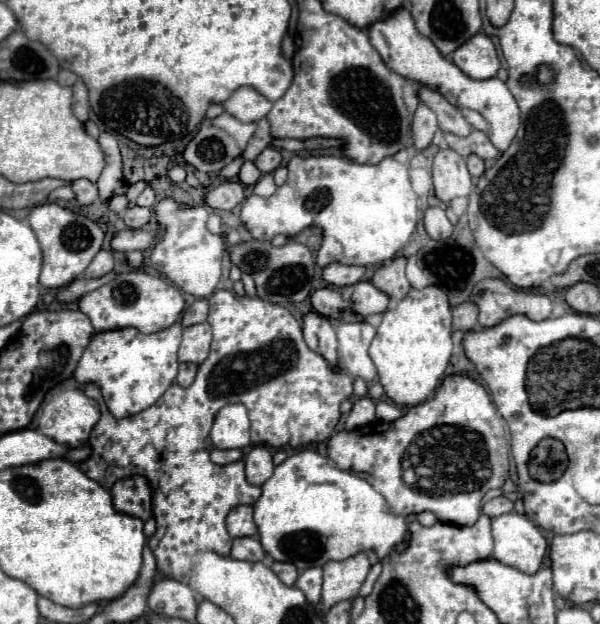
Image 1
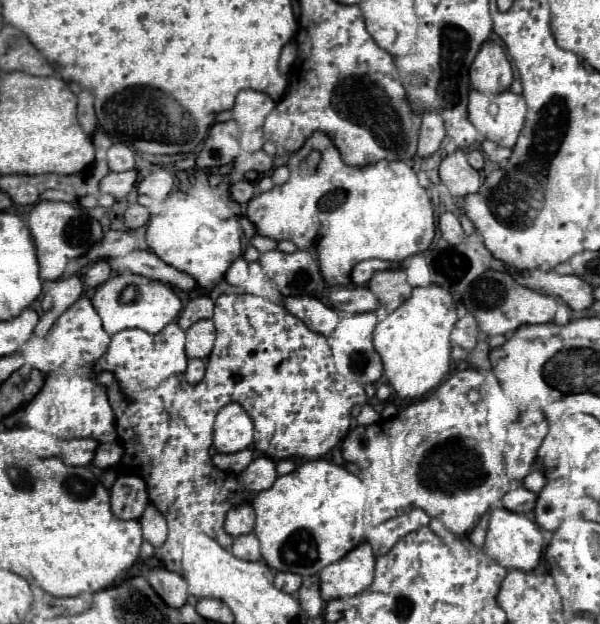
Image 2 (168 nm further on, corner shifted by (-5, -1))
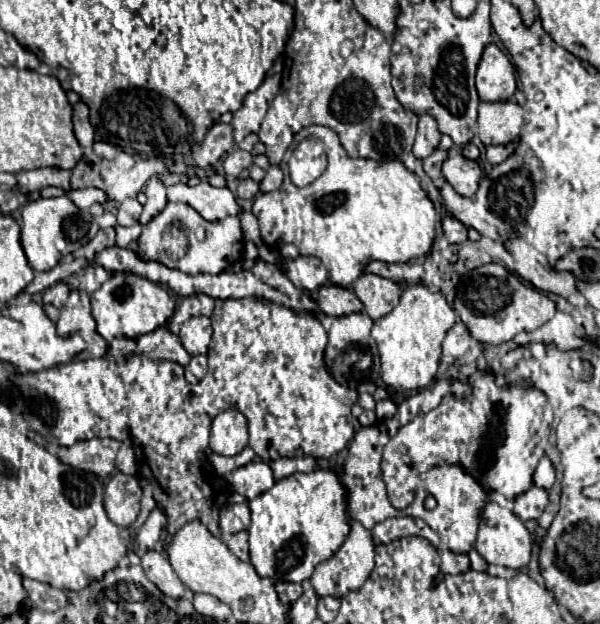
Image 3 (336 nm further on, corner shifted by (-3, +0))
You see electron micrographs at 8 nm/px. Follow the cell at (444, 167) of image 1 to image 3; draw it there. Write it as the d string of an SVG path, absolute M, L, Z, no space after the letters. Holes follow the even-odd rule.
M454 154L444 162L442 174L460 196L474 196L482 170L474 160L464 158L462 154Z

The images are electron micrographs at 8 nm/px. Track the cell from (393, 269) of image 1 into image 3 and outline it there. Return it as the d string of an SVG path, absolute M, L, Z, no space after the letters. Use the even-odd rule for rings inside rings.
M362 274L354 284L352 292L362 302L362 312L372 320L386 316L400 300L400 286L392 280L386 280L376 274Z

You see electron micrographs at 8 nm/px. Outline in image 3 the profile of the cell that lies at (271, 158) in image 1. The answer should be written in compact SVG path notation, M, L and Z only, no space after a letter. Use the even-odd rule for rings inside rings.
M234 150L234 152L228 152L228 156L224 158L222 162L222 168L226 174L232 174L232 176L238 176L242 168L250 168L252 164L260 166L260 168L268 168L268 158L266 156L252 156L250 152L244 152L244 150Z

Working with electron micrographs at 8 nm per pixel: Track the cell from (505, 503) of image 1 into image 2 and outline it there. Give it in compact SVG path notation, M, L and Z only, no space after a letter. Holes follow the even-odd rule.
M512 487L502 497L502 507L508 511L516 511L516 513L530 513L534 509L534 501L536 501L534 493L528 493L522 487Z

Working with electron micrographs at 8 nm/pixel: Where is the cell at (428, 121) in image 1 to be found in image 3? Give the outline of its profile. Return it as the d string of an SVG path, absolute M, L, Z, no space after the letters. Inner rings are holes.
M422 114L418 120L418 132L416 132L416 140L414 140L414 156L416 158L426 158L430 156L438 144L440 144L440 130L436 128L436 120L432 120L432 116Z

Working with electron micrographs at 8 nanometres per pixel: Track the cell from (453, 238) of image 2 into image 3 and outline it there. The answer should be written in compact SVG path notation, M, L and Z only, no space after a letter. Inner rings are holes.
M444 218L442 220L442 228L444 228L444 236L448 238L450 244L460 244L464 240L468 240L466 236L466 226L462 222L458 222L456 218Z

